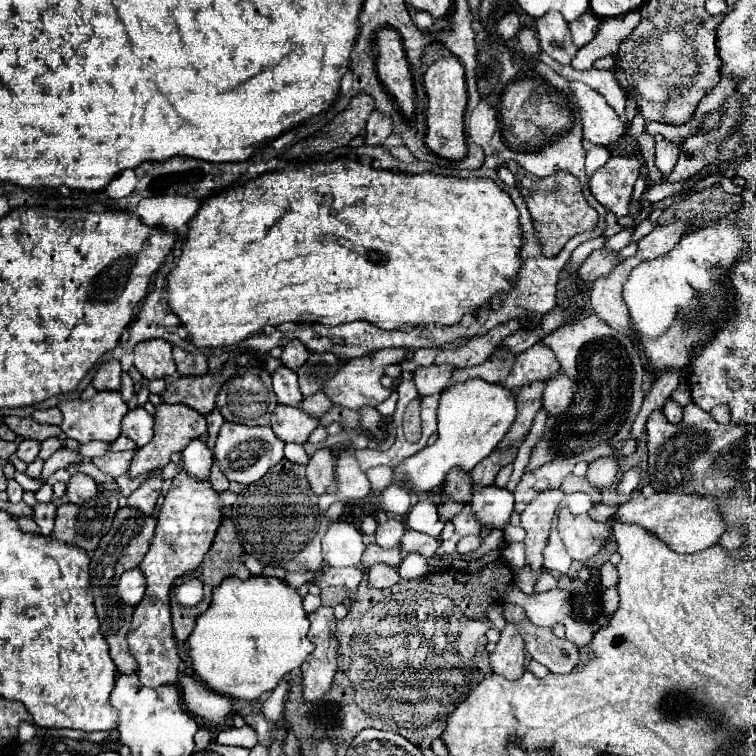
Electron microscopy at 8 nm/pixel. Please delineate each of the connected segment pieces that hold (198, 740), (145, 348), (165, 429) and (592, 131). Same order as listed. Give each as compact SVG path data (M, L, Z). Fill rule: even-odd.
M201 726L197 730L197 734L195 734L195 746L197 746L197 750L207 750L211 740L213 740L213 730L207 728L207 726Z
M147 340L135 346L135 368L147 380L169 378L175 374L175 362L171 358L171 344L167 340Z
M159 404L155 414L155 436L149 444L137 448L131 466L129 466L129 478L137 478L141 474L153 472L153 470L161 470L169 464L169 456L173 452L183 452L183 448L191 442L191 438L195 436L203 436L207 432L205 428L205 416L199 414L197 410L189 408L189 406L179 406L179 404Z
M571 82L571 94L579 106L579 116L583 124L583 138L593 144L611 144L623 132L625 124L617 118L605 98L599 96L583 82Z

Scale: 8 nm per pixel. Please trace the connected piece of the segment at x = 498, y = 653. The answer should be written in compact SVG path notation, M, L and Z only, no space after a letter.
M507 622L501 632L497 648L491 654L491 668L507 680L517 680L525 672L525 642L517 622Z

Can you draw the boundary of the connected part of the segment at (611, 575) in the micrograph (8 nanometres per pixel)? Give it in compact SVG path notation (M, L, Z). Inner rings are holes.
M605 562L599 570L599 576L601 576L601 584L605 588L611 588L611 586L617 586L617 568L611 564L611 562Z

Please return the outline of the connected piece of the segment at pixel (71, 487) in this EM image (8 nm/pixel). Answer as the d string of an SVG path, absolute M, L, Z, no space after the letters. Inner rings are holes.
M73 474L69 484L67 484L67 498L69 502L85 502L85 500L93 500L99 494L97 482L87 476L87 474Z

